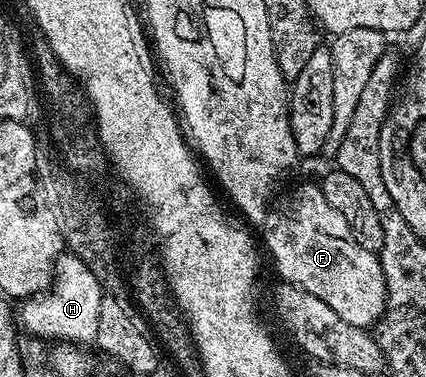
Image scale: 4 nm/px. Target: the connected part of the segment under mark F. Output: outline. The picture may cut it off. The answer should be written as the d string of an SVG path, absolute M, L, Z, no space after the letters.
M319 183L304 184L292 192L292 197L281 206L280 209L269 211L263 225L264 244L280 271L280 280L293 284L296 288L304 288L314 298L322 298L342 322L350 322L350 326L368 330L379 321L380 315L384 313L384 303L388 297L386 282L382 274L380 257L370 250L362 250L350 234L350 226L346 226L346 218L326 202Z

